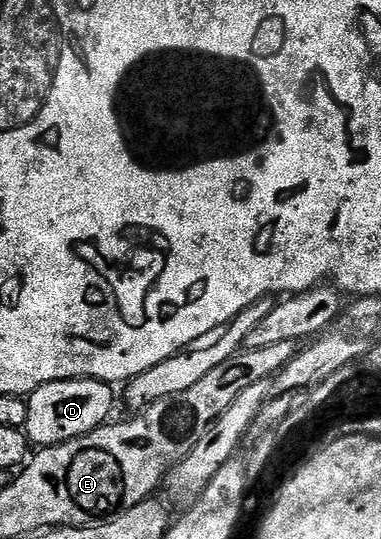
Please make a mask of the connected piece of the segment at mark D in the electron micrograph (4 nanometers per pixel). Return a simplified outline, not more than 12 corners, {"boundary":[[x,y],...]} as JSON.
{"boundary":[[52,381],[28,394],[26,437],[44,447],[110,420],[103,381]]}

